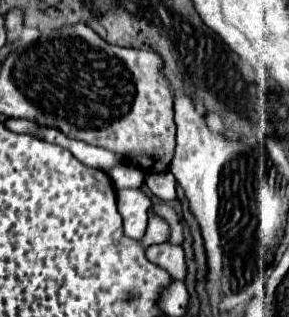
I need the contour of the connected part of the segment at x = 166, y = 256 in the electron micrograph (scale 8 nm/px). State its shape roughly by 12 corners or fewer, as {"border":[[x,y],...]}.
{"border":[[150,245],[146,259],[184,281],[186,263],[180,245]]}

